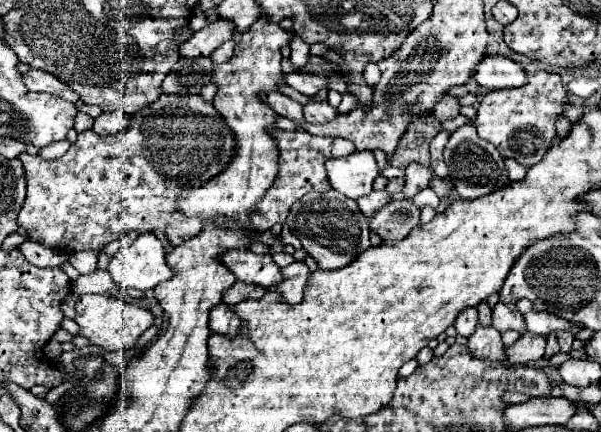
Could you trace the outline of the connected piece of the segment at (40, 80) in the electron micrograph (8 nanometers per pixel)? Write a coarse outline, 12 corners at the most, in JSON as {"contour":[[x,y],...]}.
{"contour":[[29,69],[21,75],[31,91],[53,93],[79,101],[65,83],[47,71]]}

